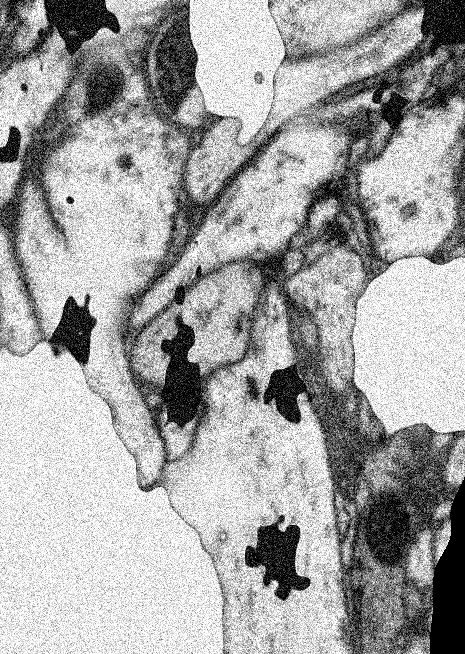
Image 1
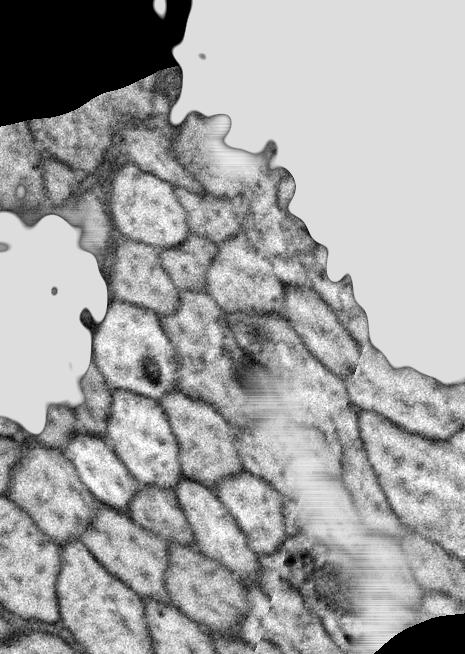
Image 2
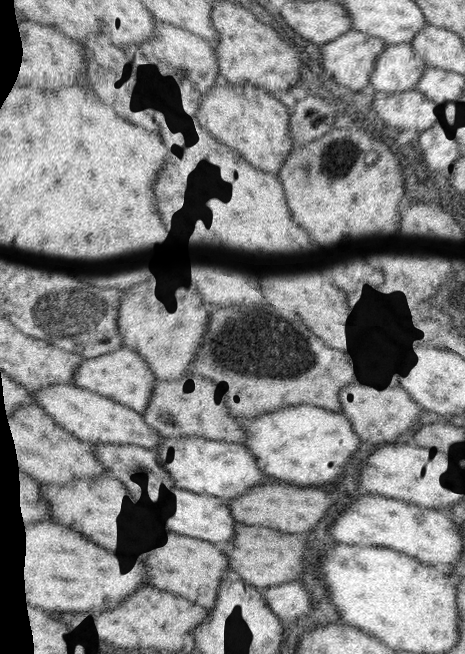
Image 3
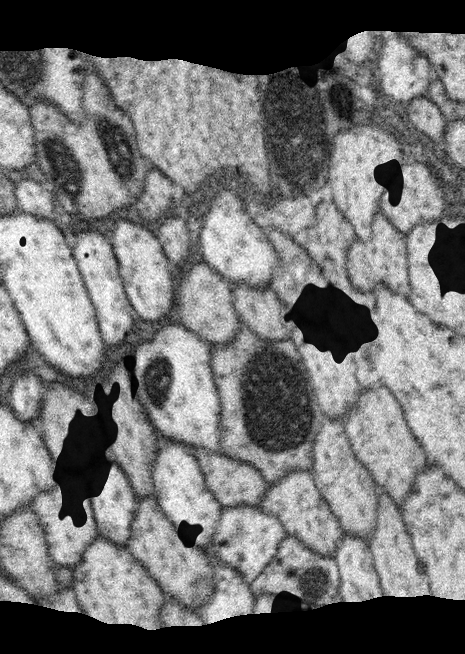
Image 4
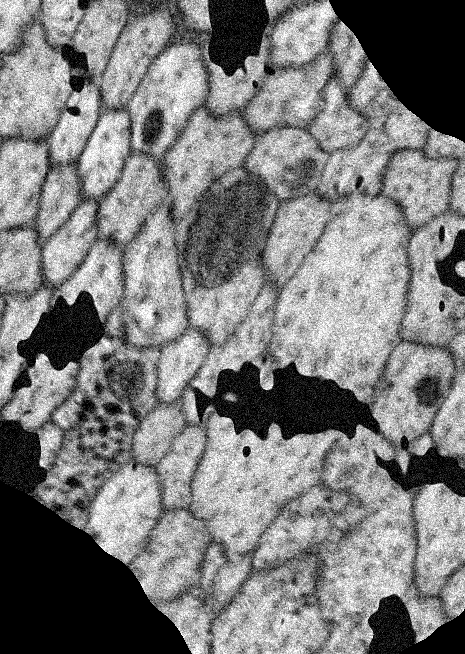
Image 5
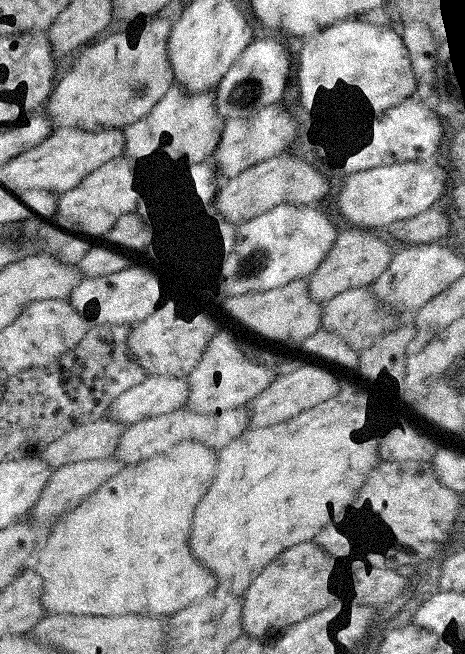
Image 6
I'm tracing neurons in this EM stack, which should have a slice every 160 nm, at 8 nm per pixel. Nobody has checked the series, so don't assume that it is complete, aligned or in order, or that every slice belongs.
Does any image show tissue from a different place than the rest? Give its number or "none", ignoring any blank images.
1

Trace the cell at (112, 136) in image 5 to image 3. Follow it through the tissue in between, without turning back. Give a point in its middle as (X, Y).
(227, 470)

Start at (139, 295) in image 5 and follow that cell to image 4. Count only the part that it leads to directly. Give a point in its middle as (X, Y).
(293, 498)

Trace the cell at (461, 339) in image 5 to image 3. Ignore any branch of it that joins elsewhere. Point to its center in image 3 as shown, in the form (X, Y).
(312, 117)

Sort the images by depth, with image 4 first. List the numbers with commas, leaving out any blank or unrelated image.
4, 3, 2, 6, 5

